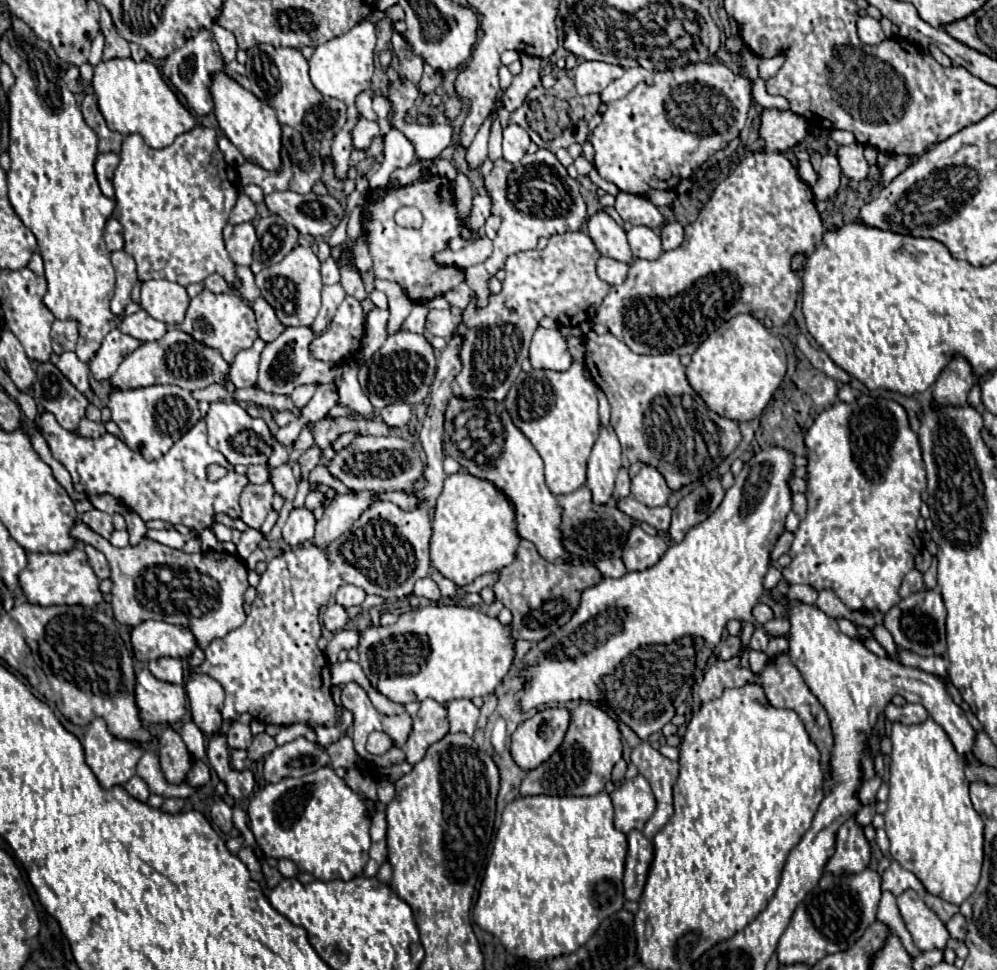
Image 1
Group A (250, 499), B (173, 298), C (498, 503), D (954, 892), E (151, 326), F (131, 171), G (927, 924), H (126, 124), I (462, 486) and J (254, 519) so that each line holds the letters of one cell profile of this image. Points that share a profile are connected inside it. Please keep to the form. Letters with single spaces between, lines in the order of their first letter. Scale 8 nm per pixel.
A J
B
C I
D
E
F
G
H

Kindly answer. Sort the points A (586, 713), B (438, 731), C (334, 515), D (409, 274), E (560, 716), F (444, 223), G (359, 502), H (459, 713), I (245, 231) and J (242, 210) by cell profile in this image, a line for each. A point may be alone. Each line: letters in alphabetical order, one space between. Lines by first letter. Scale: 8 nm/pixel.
A
B
C G
D F
E
H
I
J

